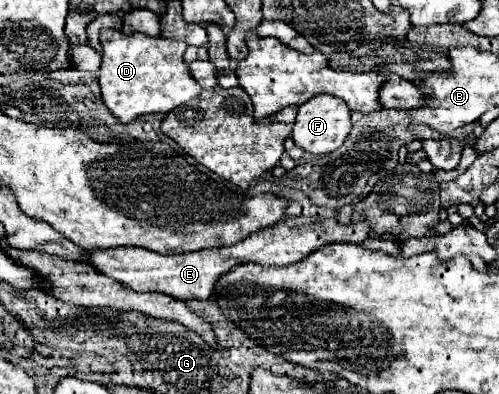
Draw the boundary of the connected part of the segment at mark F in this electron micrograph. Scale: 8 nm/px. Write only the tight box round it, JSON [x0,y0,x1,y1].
[291,96,351,156]

